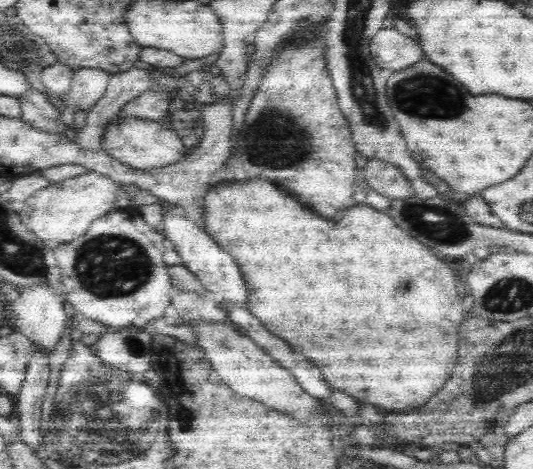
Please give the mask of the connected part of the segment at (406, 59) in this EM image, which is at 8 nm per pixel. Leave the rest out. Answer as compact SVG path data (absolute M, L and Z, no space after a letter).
M383 28L369 44L370 59L376 67L399 72L422 60L418 44L397 29Z

